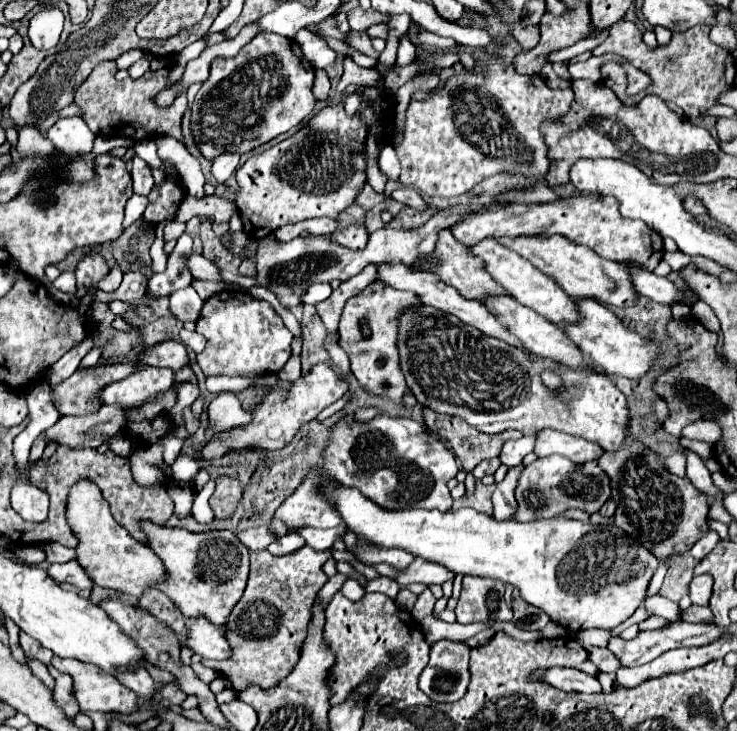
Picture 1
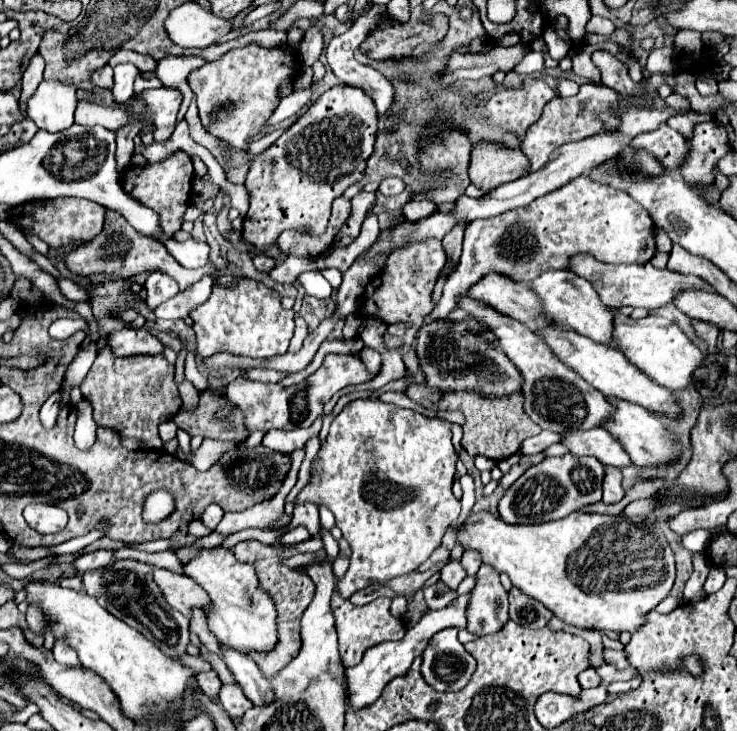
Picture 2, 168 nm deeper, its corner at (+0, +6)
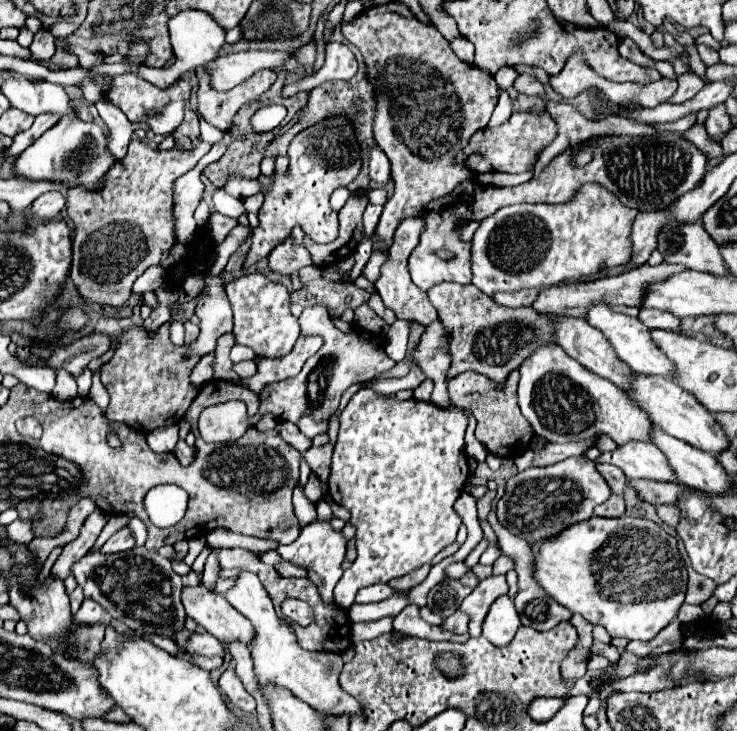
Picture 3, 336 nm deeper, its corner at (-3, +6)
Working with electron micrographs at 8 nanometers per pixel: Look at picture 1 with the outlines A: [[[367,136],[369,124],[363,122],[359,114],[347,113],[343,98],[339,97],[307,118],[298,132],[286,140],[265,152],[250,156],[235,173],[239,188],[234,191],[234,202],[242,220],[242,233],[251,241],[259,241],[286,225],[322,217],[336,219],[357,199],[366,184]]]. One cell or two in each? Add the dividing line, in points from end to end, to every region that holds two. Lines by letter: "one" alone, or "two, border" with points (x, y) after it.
A: one

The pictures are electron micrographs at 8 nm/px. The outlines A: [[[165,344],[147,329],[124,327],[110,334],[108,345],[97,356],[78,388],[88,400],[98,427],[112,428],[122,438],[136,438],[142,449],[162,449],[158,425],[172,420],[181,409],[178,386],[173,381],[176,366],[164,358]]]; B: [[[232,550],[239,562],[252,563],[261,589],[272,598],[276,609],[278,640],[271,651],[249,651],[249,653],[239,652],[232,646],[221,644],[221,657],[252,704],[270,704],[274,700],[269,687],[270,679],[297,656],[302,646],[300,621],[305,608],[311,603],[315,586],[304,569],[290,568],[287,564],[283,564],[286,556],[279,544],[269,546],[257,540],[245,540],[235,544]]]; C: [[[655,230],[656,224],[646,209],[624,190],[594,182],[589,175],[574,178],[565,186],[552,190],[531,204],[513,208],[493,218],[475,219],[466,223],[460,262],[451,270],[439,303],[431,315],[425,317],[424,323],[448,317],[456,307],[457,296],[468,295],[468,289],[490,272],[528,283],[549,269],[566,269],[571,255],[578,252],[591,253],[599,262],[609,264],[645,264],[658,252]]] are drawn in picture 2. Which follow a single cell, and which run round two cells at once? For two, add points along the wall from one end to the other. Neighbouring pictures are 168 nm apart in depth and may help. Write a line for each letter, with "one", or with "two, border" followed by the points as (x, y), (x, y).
A: two, border (109, 345), (119, 356), (137, 354), (163, 355)
B: two, border (248, 653), (257, 665), (258, 670), (269, 679)
C: one

